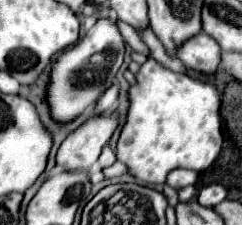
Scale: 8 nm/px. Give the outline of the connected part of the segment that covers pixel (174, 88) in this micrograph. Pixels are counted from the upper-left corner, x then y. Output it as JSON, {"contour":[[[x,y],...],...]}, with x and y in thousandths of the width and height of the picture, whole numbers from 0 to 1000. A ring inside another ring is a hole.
{"contour":[[[612,262],[595,289],[579,289],[554,342],[562,342],[562,369],[537,378],[529,396],[537,476],[529,476],[521,547],[496,582],[488,662],[479,662],[488,716],[504,716],[529,742],[537,778],[554,778],[562,796],[595,813],[678,813],[686,769],[702,769],[702,751],[727,751],[727,742],[802,751],[802,760],[860,751],[893,716],[917,662],[917,582],[909,582],[917,538],[909,538],[901,396],[868,369],[785,351],[760,324],[719,324],[669,298],[636,262]]]}

